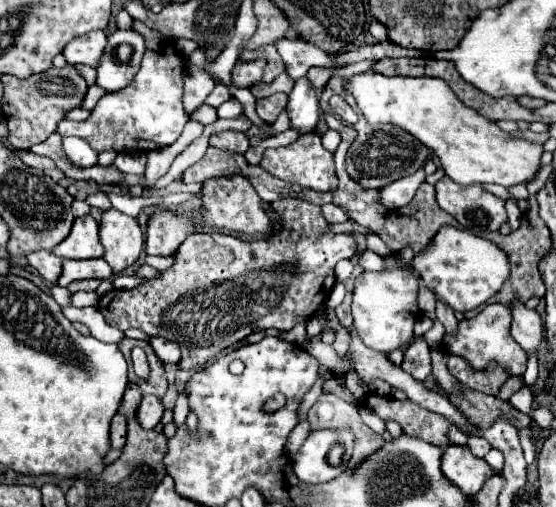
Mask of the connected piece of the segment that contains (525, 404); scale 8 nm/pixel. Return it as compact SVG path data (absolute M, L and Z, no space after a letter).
M523 386L517 394L513 394L513 396L509 398L509 402L511 402L511 406L515 406L517 410L529 414L531 408L533 408L533 394L531 394L531 388L529 388L529 386Z

